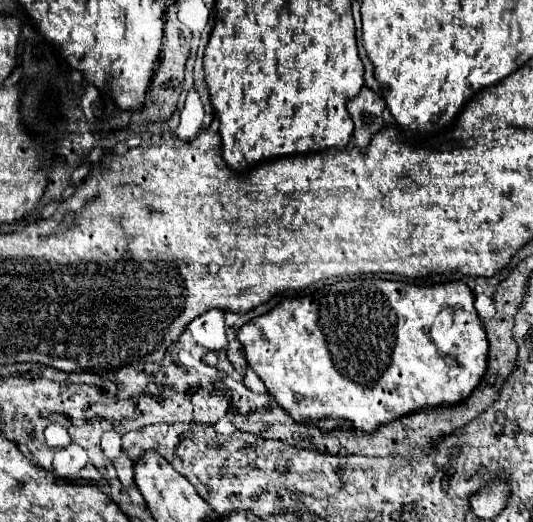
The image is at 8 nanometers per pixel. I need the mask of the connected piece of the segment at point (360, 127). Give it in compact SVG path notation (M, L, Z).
M368 86L360 90L360 94L348 104L348 112L354 120L354 146L364 148L370 144L370 138L384 128L382 112L384 112L384 98L372 92Z

